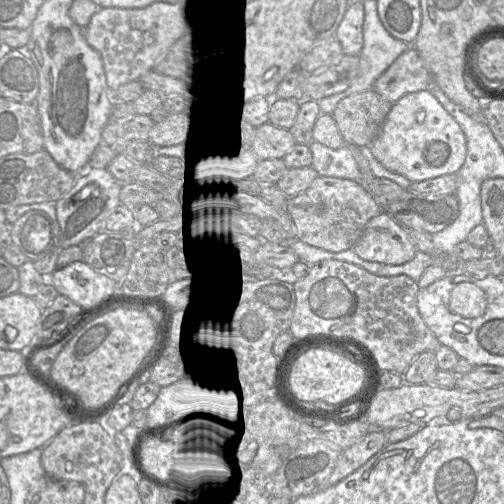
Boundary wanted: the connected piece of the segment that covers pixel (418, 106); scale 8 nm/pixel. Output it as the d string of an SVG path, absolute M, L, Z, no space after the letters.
M429 90L408 93L394 102L381 131L370 145L372 155L388 170L411 182L456 174L467 153L460 125Z

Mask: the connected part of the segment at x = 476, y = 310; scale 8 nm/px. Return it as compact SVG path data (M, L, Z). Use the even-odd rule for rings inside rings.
M462 282L451 291L449 310L464 318L477 318L487 308L487 295L473 283Z

